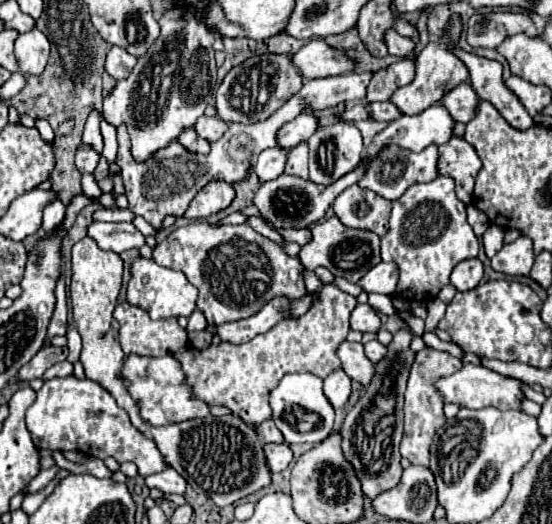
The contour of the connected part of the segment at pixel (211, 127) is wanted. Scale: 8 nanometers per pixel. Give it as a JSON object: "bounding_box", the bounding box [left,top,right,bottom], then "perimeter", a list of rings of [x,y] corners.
{"bounding_box":[194,116,228,142],"perimeter":[[[202,116],[198,118],[194,128],[202,138],[206,138],[208,142],[214,142],[228,130],[228,124],[218,116]]]}

